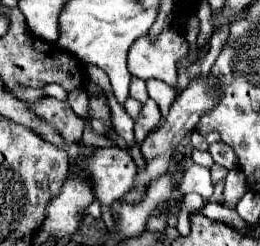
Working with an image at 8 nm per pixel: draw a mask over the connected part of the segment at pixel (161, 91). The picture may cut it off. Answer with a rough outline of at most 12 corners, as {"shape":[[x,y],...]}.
{"shape":[[147,80],[149,98],[165,118],[177,94],[160,80]]}

